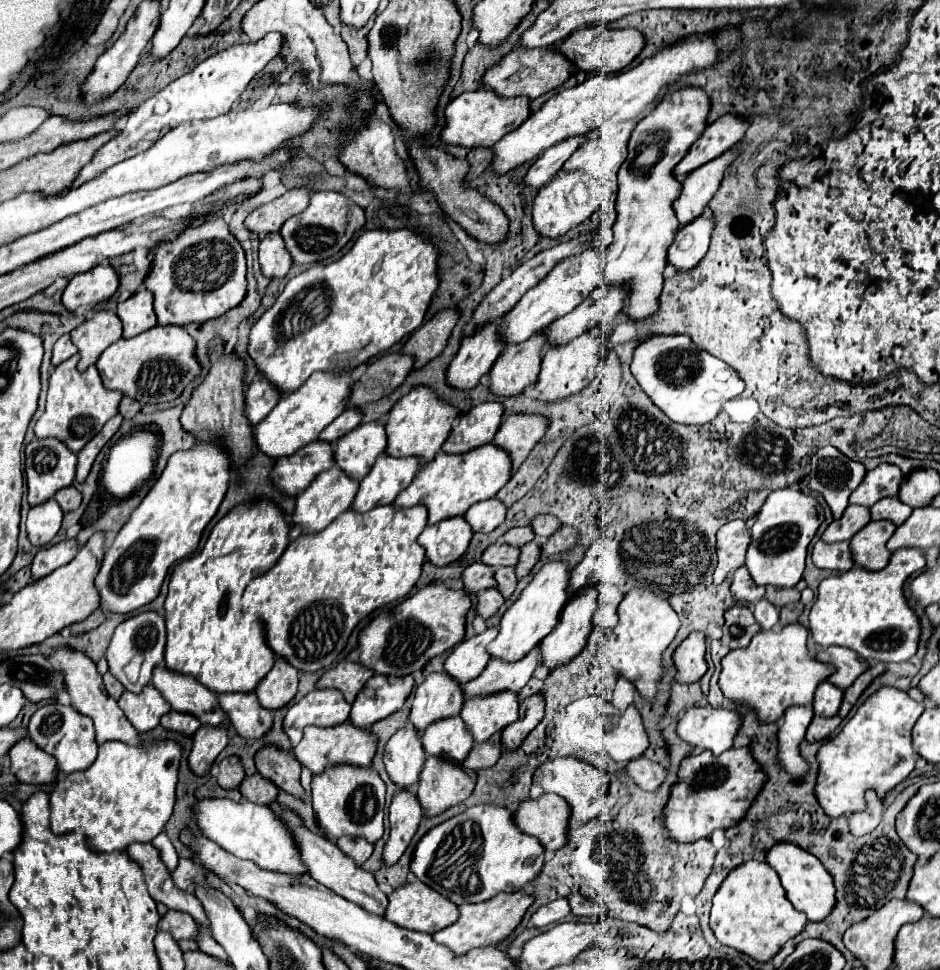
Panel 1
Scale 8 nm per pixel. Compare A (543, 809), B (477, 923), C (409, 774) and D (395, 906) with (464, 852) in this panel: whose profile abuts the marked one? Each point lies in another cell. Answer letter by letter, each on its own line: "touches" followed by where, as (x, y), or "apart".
A: touches (524, 831)
B: touches (490, 897)
C: apart
D: touches (439, 892)

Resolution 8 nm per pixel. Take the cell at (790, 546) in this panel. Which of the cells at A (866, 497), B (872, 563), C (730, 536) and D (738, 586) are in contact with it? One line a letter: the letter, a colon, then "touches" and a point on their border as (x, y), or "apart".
A: apart
B: apart
C: touches (748, 546)
D: touches (752, 577)

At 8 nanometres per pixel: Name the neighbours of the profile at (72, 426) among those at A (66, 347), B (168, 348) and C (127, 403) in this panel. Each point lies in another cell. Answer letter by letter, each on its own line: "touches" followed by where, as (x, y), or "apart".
A: touches (65, 360)
B: touches (103, 382)
C: touches (119, 404)

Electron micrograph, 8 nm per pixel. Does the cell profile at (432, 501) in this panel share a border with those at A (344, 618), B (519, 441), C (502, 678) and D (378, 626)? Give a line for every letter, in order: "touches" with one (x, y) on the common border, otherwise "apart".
A: touches (412, 507)
B: touches (504, 452)
C: apart
D: apart

